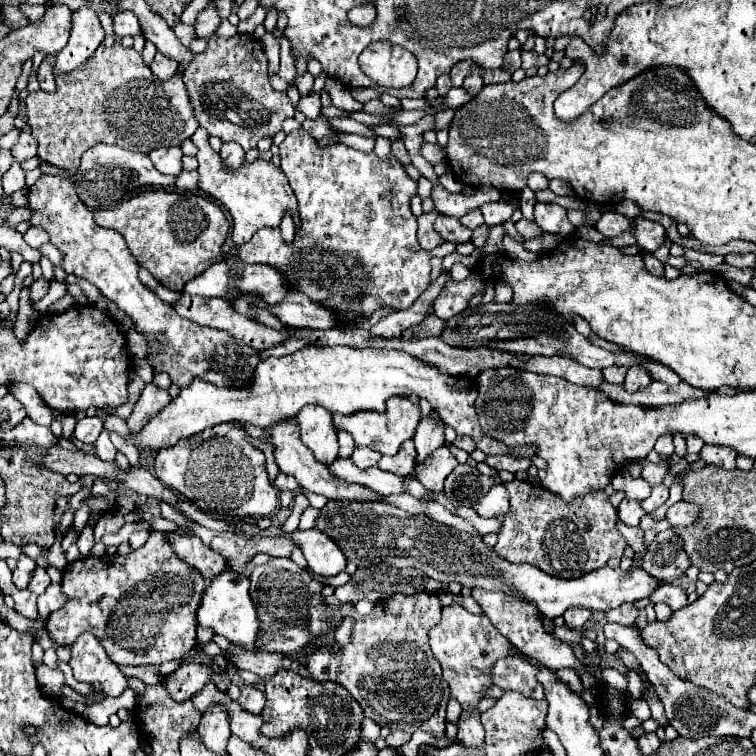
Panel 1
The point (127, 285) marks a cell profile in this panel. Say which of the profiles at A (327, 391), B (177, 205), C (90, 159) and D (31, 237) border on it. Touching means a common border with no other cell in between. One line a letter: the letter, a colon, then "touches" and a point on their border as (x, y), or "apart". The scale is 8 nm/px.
A: touches (224, 385)
B: touches (120, 235)
C: touches (79, 197)
D: touches (44, 229)

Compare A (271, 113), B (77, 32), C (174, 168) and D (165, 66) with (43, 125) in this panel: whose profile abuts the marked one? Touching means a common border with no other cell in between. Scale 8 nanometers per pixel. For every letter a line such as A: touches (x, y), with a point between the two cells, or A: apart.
A: touches (190, 99)
B: touches (80, 66)
C: touches (163, 146)
D: touches (158, 77)

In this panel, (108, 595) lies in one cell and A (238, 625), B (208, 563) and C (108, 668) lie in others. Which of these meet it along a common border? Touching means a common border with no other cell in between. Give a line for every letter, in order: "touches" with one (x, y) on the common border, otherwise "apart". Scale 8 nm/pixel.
A: touches (199, 603)
B: touches (188, 565)
C: touches (100, 645)

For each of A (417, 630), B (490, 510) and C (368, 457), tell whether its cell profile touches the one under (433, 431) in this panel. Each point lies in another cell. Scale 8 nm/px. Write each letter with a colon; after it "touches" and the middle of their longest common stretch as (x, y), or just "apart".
A: apart
B: apart
C: apart

